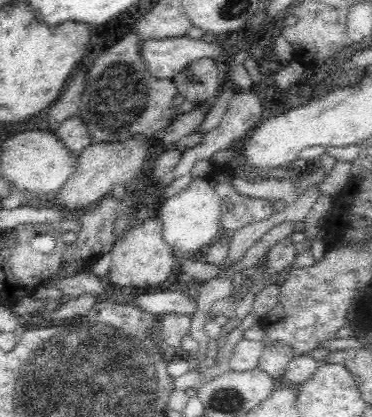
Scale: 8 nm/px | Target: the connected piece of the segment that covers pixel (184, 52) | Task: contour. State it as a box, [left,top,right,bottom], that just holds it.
[141,35,222,79]

